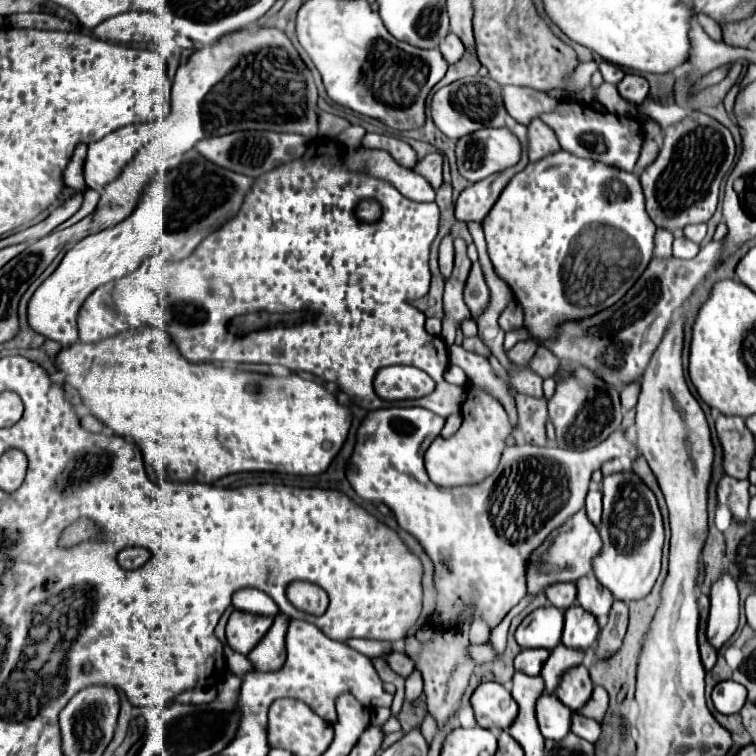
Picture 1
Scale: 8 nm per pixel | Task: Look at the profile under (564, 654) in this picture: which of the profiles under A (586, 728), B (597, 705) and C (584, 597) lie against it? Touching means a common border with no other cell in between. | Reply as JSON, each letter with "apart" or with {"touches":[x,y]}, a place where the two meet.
{"A":"apart","B":"apart","C":"apart"}

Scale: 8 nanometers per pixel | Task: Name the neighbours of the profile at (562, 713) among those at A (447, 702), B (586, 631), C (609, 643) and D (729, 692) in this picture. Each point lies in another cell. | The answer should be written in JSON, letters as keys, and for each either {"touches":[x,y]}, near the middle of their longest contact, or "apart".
{"A":"apart","B":"apart","C":"apart","D":"apart"}

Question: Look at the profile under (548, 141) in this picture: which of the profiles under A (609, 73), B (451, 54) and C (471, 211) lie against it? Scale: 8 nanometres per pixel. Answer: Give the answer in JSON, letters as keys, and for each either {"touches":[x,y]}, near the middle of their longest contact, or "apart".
{"A":"apart","B":"apart","C":{"touches":[527,144]}}

